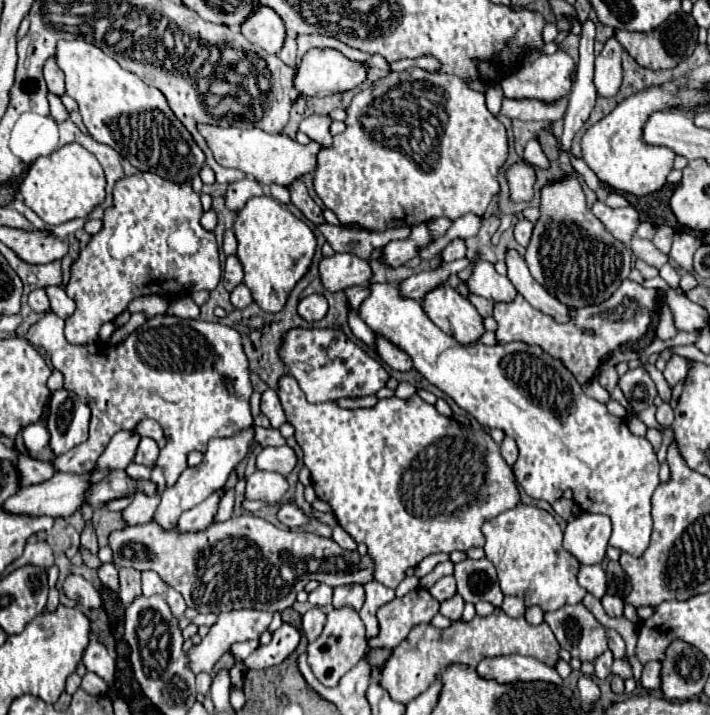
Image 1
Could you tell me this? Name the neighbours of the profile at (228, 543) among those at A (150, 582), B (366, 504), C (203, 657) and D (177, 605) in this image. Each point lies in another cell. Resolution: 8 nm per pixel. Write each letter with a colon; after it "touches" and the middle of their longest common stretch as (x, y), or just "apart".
A: touches (157, 575)
B: touches (374, 565)
C: touches (246, 608)
D: touches (179, 593)

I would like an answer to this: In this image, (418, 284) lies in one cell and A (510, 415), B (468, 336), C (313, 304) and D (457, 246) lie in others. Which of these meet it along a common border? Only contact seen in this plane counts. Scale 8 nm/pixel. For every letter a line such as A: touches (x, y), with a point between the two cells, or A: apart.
A: touches (407, 297)
B: touches (431, 290)
C: apart
D: touches (453, 260)

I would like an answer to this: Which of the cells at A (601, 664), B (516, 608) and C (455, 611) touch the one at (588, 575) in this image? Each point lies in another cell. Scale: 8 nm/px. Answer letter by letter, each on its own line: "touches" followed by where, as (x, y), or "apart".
A: apart
B: apart
C: apart

